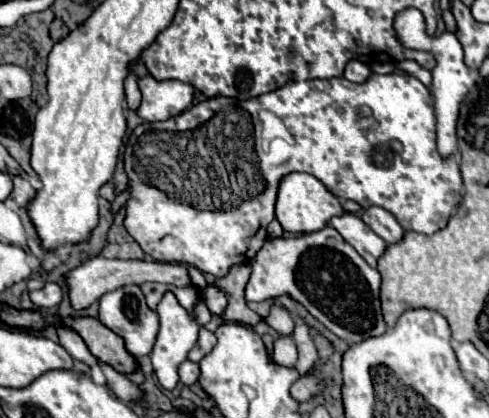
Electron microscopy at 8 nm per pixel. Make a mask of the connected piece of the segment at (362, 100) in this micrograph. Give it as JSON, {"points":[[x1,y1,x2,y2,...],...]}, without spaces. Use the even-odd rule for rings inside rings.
{"points":[[374,73,362,85,348,79,294,81,248,101,230,97,206,99,168,121,138,125,126,143,124,171,130,179,124,227,144,253,164,263,188,263,216,277,224,277,236,263,250,263,264,245,268,239,266,229,274,217,278,185,282,177,294,171,312,173,336,197,352,199,364,209,380,205,390,211,406,231,412,229,424,235,446,227,452,209,462,201,464,189,456,155,442,157,436,149,432,97,428,89,408,73],[358,107,370,107,372,115,360,117],[260,109,272,111,288,123,288,131,296,143,286,145,276,141,270,153,264,153,256,137]]}

